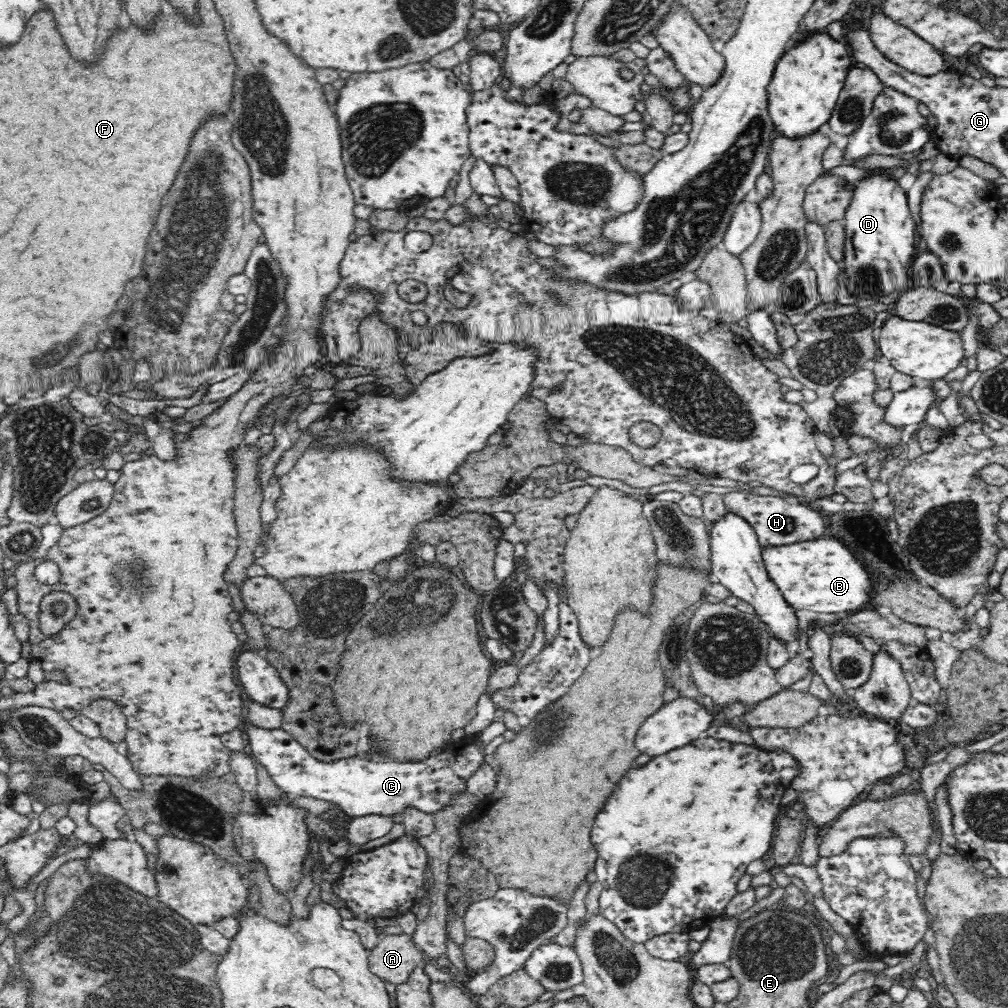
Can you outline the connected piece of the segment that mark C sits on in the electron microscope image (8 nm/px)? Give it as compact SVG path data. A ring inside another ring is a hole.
M244 723L242 727L245 742L247 743L250 756L256 758L270 774L276 786L282 793L289 797L304 796L304 798L317 798L338 805L347 818L367 814L379 814L392 816L401 813L406 806L414 806L428 813L436 812L440 807L446 806L456 792L466 790L466 781L484 764L484 749L482 742L476 737L469 737L459 750L454 754L448 750L448 754L436 754L424 758L418 762L402 762L398 760L370 760L359 756L341 758L324 762L312 756L304 745L296 741L288 732L283 729L267 730L260 729L254 725Z

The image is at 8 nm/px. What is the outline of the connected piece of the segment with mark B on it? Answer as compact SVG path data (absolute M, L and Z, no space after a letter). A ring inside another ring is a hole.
M820 536L814 540L786 546L770 546L762 552L768 575L796 610L814 612L856 613L869 608L874 600L871 573L856 558L856 554L834 536Z

